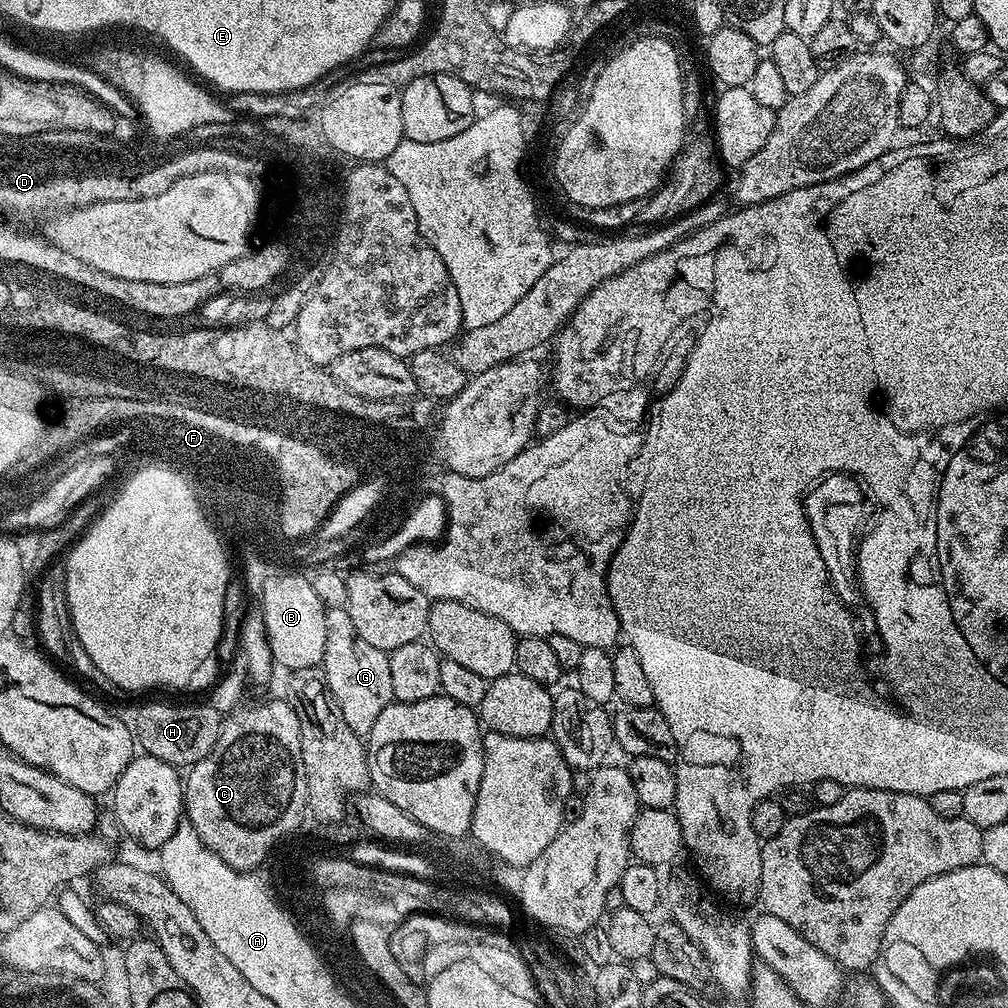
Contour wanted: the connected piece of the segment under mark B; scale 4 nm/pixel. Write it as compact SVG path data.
M288 576L266 582L262 599L265 634L273 661L281 668L315 668L323 665L326 650L326 609L314 594L308 578Z

